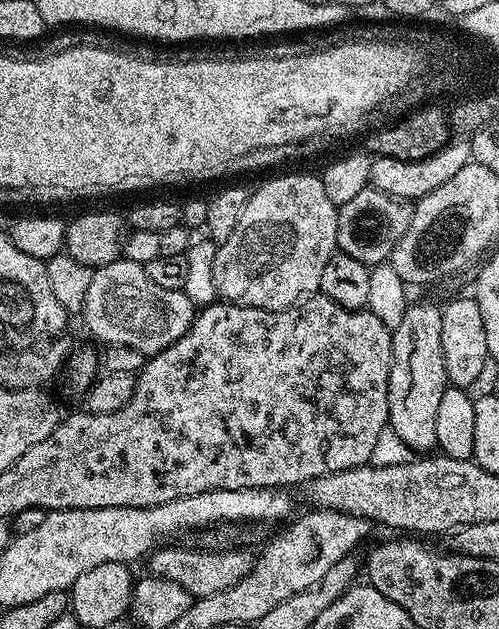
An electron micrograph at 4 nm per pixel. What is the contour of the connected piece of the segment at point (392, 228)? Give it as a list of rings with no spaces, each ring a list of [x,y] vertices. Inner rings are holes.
[[[372,188],[359,192],[359,196],[347,200],[337,211],[337,250],[359,260],[363,265],[376,268],[393,253],[395,244],[407,232],[411,224],[414,203],[403,198],[392,198]]]

